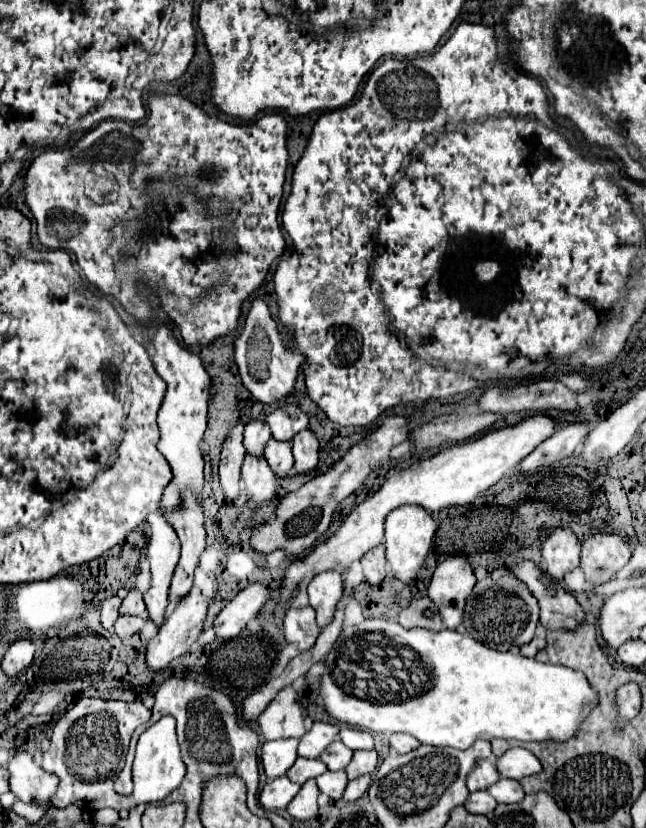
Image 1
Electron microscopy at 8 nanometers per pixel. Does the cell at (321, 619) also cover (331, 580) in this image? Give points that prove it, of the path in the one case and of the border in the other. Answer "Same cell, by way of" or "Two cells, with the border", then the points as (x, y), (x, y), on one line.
Same cell, by way of (329, 600)

